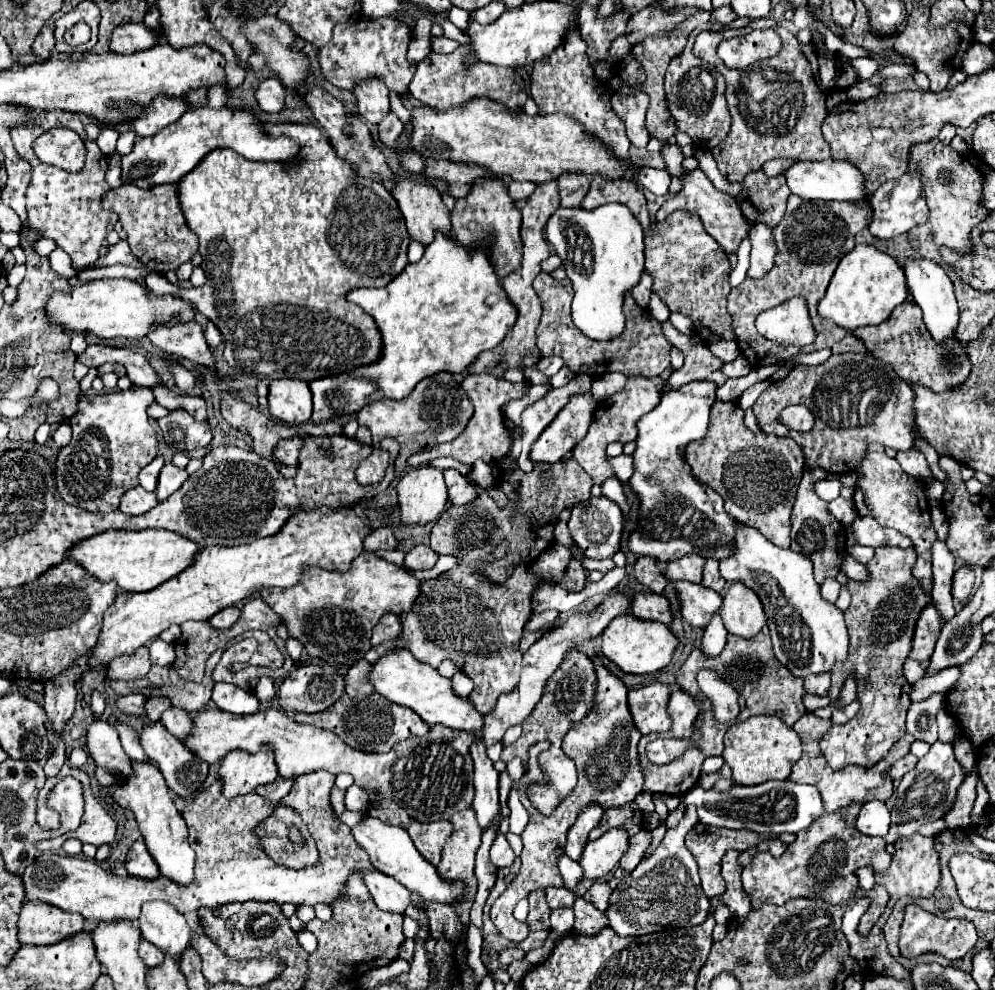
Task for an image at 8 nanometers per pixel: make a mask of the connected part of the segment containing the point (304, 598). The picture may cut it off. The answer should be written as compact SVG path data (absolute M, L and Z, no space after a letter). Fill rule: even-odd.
M362 552L348 572L338 574L306 566L298 584L290 588L266 588L260 592L262 600L286 622L288 634L302 640L312 658L328 664L356 664L364 650L370 648L372 626L384 614L398 614L410 610L420 594L420 580L406 568L386 562L372 552Z

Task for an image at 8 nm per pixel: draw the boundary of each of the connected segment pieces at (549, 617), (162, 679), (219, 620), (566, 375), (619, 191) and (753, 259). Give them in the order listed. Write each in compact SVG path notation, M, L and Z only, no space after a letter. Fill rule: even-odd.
M546 610L542 613L535 613L531 616L530 621L527 622L525 629L530 631L539 630L542 626L555 621L559 616L556 610Z
M211 654L206 662L206 678L196 684L190 680L184 680L178 676L178 672L174 670L174 666L152 666L152 670L136 682L110 682L110 686L118 692L118 694L130 694L130 692L140 692L146 698L152 696L166 696L172 700L174 706L196 714L198 710L204 710L210 702L212 696L212 688L214 688L214 680L212 680L212 672L221 654ZM214 658L218 658L214 662Z
M228 606L226 610L220 610L218 614L214 614L214 618L210 618L210 624L214 628L224 630L224 628L230 628L238 620L238 616L240 616L240 610L236 606Z
M563 366L561 370L553 375L549 380L552 388L560 388L565 386L574 377L575 374L567 366Z
M592 178L590 190L588 190L586 198L582 200L582 208L592 210L592 208L608 204L608 202L626 204L634 212L634 216L642 222L644 230L648 230L650 218L648 218L648 210L646 210L646 198L636 182L628 182L624 178L620 178L618 182L606 182L606 178Z
M756 222L756 224L752 224L748 236L750 236L750 242L752 242L748 276L750 278L762 278L774 266L776 244L774 244L774 238L772 238L772 230L764 222Z

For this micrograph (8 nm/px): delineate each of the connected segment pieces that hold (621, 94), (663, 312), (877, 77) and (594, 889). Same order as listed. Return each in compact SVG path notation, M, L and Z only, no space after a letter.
M622 86L618 92L612 94L612 108L618 114L618 118L624 122L630 144L634 144L636 148L644 148L650 140L650 134L644 126L648 96L630 86Z
M653 292L650 296L648 308L650 308L650 314L658 318L658 322L668 320L668 316L670 316L670 310L668 310L668 308L662 304L662 300L660 300L659 296L656 296L655 292Z
M888 64L882 67L878 74L874 74L868 82L874 86L880 86L880 82L884 82L886 78L906 79L913 77L916 72L914 65L908 64Z
M596 880L596 882L588 888L588 892L584 894L584 898L586 898L590 904L594 904L598 910L606 910L606 908L608 908L608 898L610 898L610 894L612 894L612 888L610 888L606 882Z

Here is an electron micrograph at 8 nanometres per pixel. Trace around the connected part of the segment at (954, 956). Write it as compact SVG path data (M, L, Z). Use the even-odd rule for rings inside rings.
M908 906L904 914L904 922L900 928L900 954L906 958L914 958L922 952L940 952L946 960L958 960L976 944L976 928L970 920L964 918L940 918L934 916L920 906Z

